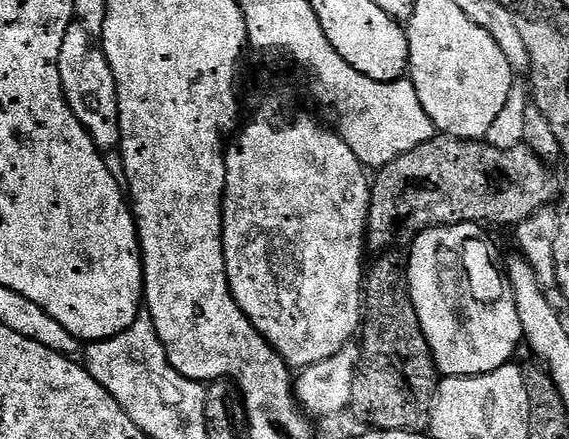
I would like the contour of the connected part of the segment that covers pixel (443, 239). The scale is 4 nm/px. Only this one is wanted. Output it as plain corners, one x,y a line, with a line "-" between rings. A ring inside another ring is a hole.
448,225
441,229
426,229
418,239
411,242
409,252
411,252
411,261
406,262
407,278
411,288
411,298
417,311
417,319
421,323
421,331
431,348
431,354
435,360
435,368
439,370
443,377
480,377
482,373
492,373
501,366
508,364
515,353
515,348
521,345
523,341
523,332
521,331
521,319
517,315
517,303
513,299
513,287
507,280
504,262
499,261
499,253
495,250
495,245
483,233
471,233
472,226
466,225

